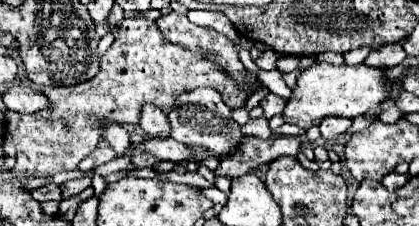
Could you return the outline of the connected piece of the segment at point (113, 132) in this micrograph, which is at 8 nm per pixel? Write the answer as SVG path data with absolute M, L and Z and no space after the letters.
M104 123L104 139L112 145L118 157L126 155L130 149L130 135L124 127L114 127L114 123Z

